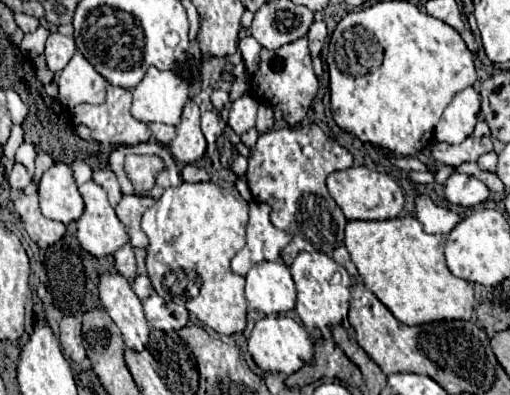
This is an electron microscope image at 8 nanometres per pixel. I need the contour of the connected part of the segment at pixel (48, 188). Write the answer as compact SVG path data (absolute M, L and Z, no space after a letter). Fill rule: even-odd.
M54 163L40 179L40 209L42 215L54 221L76 221L84 211L84 201L78 193L72 169L66 163Z

